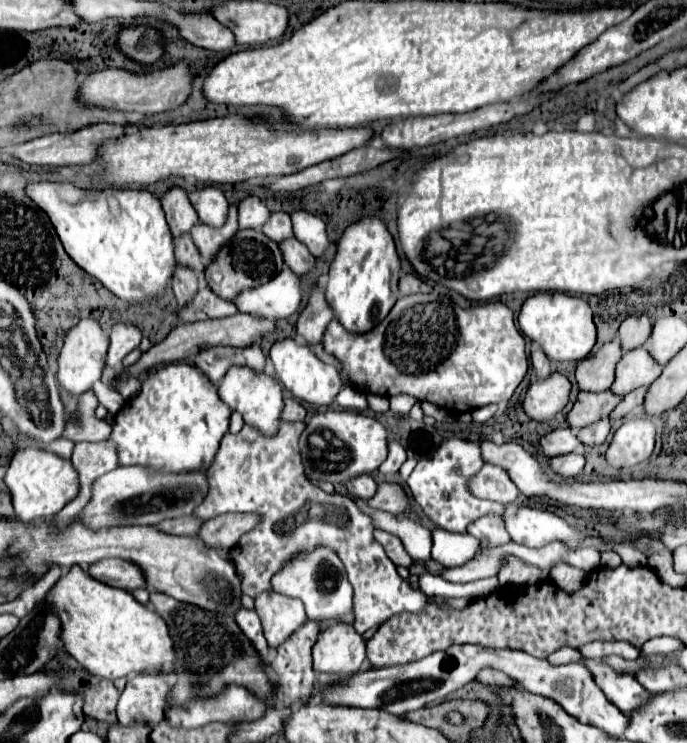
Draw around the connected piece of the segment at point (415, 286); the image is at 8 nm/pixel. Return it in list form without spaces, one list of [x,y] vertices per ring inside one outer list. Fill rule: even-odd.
[[[404,275],[398,283],[400,287],[400,295],[414,295],[414,293],[432,293],[432,287],[422,281],[420,277],[416,275]]]

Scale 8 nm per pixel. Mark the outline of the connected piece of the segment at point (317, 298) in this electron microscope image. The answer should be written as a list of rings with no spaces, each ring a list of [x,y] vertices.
[[[316,287],[306,309],[298,317],[298,323],[296,323],[298,335],[302,335],[308,345],[318,345],[318,343],[322,343],[324,331],[332,319],[334,319],[332,309],[328,307],[324,295]]]

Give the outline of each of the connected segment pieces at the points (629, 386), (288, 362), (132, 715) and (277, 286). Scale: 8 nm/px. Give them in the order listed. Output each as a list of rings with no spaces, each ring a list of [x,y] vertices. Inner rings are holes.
[[[646,347],[626,351],[616,365],[616,383],[612,385],[618,395],[626,395],[636,387],[650,385],[662,373],[662,365],[650,355]]]
[[[294,339],[276,341],[270,349],[270,359],[274,363],[276,377],[298,401],[306,401],[310,405],[330,405],[334,401],[334,397],[338,395],[338,391],[342,389],[342,381],[338,377],[336,367],[320,361],[308,349],[308,345],[298,345]]]
[[[166,673],[130,677],[116,707],[118,723],[120,725],[142,723],[148,727],[156,727],[164,717],[160,715],[160,703],[164,703],[168,681],[170,677]]]
[[[284,269],[280,275],[276,275],[276,279],[270,279],[268,283],[264,283],[264,287],[254,287],[252,291],[244,291],[244,295],[240,295],[240,299],[236,299],[234,303],[240,313],[252,313],[268,319],[286,319],[294,315],[302,303],[300,279],[290,269]]]

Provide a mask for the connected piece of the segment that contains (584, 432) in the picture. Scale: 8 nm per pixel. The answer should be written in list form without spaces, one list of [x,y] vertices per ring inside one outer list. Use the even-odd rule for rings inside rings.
[[[600,419],[588,427],[582,427],[578,431],[578,439],[584,443],[584,445],[602,445],[610,433],[610,419]]]

